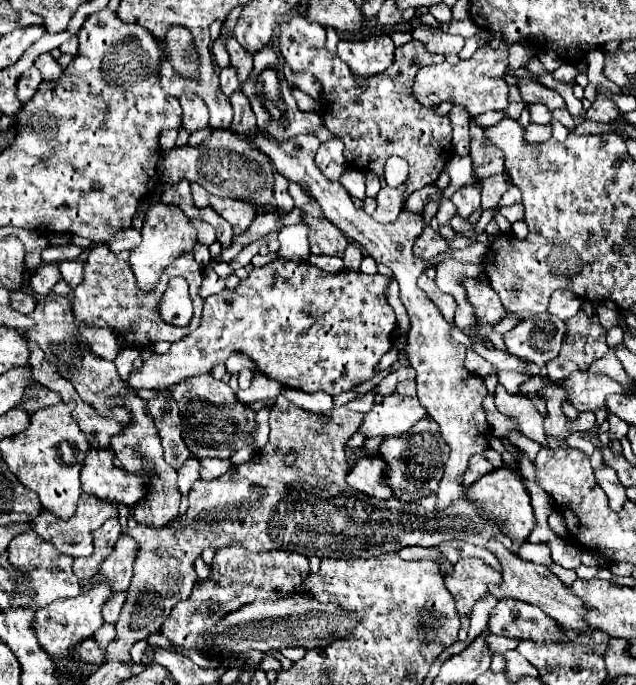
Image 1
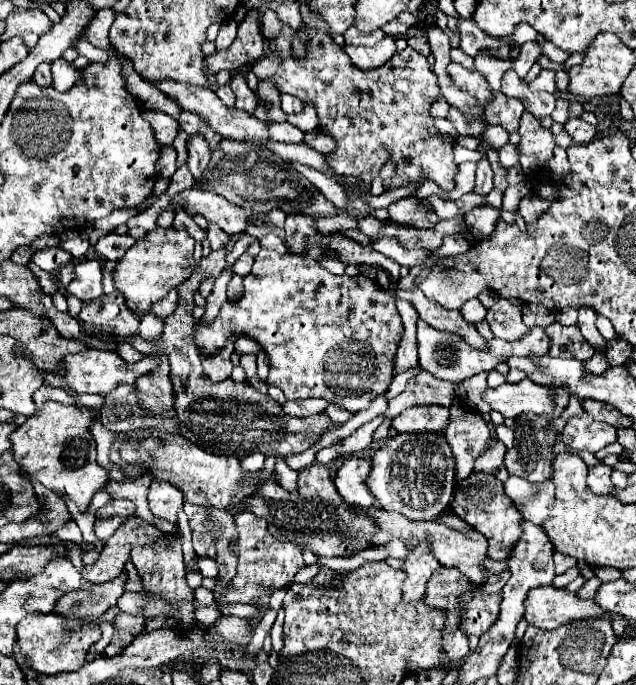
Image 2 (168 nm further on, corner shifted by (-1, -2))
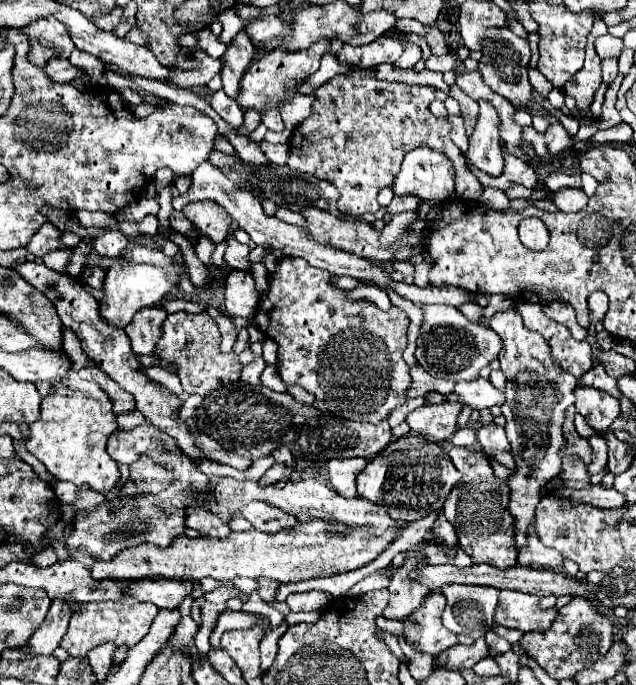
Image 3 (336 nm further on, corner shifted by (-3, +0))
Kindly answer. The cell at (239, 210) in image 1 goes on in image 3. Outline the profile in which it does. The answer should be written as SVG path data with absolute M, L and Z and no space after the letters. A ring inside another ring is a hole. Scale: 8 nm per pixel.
M202 200L202 202L188 202L182 208L184 216L192 222L198 238L206 236L214 244L220 244L226 238L228 230L228 216L214 204L212 200Z

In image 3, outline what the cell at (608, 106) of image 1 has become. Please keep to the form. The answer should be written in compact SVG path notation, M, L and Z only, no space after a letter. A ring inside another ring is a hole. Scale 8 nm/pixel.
M560 122L550 124L548 130L544 132L544 136L546 136L546 146L548 146L550 154L558 154L558 152L562 152L564 148L568 148L572 144L572 138L568 136L566 128Z

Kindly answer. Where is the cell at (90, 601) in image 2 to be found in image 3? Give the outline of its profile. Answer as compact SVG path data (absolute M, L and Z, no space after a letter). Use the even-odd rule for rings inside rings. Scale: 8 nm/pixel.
M52 600L44 624L28 640L28 652L32 656L52 656L52 652L60 646L60 640L68 628L68 620L70 606L62 600Z

